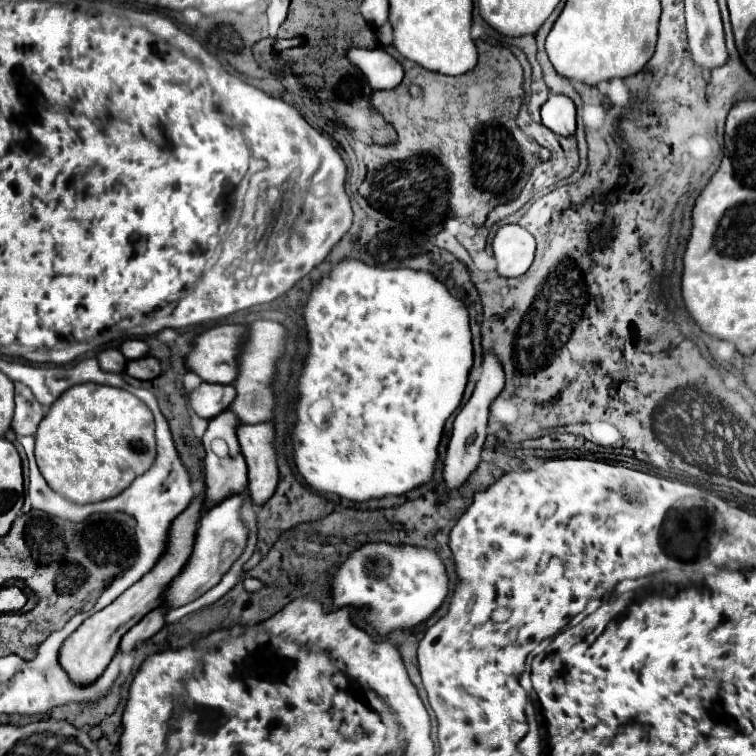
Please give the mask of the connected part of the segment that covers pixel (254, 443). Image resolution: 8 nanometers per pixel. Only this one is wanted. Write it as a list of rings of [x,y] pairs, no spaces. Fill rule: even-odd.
[[[244,424],[238,428],[238,440],[248,464],[248,494],[254,504],[264,504],[278,486],[274,424]]]

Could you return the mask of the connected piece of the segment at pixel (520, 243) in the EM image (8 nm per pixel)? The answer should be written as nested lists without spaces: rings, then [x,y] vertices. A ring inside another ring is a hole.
[[[508,224],[496,232],[492,248],[500,276],[522,276],[534,260],[536,240],[522,226]]]

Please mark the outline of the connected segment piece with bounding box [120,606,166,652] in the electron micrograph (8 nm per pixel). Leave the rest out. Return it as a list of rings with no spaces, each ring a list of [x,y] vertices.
[[[160,606],[160,608],[152,610],[152,612],[148,612],[134,628],[130,628],[124,634],[124,638],[120,642],[120,650],[122,652],[130,652],[138,642],[148,640],[150,636],[154,636],[166,624],[164,616],[166,616],[166,606]]]

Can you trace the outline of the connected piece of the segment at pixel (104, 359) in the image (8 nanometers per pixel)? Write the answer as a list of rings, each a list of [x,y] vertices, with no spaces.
[[[104,350],[98,354],[98,362],[100,362],[100,368],[106,370],[106,372],[124,372],[126,370],[126,358],[122,356],[120,350]]]

